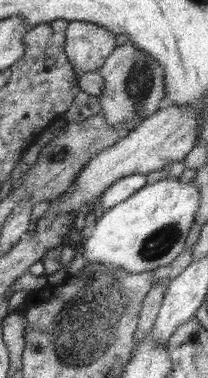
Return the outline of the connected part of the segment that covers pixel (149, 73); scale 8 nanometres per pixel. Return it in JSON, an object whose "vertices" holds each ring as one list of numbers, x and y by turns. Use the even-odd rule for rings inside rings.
{"vertices":[[132,44,115,46,113,52,104,60,103,66,97,72,101,74,104,80,104,89,98,98,100,102,99,113,104,116,104,122,108,126,134,120,136,116,140,116,140,119,146,118,165,104,164,76,162,76,161,68,156,65,151,57,138,51]]}

